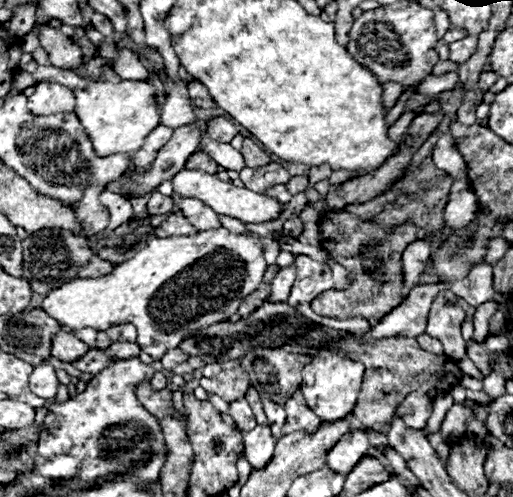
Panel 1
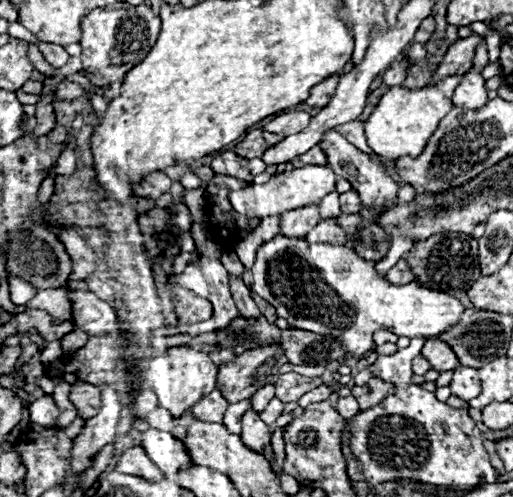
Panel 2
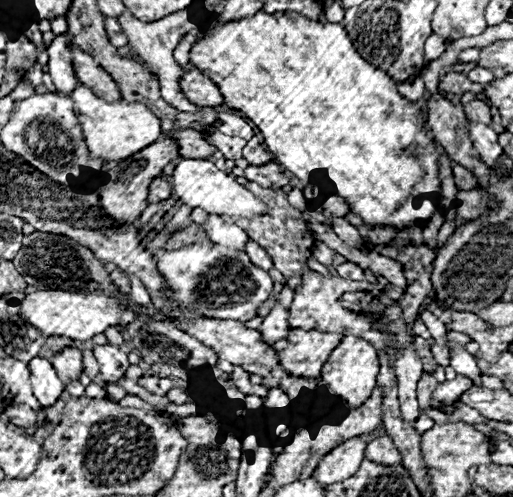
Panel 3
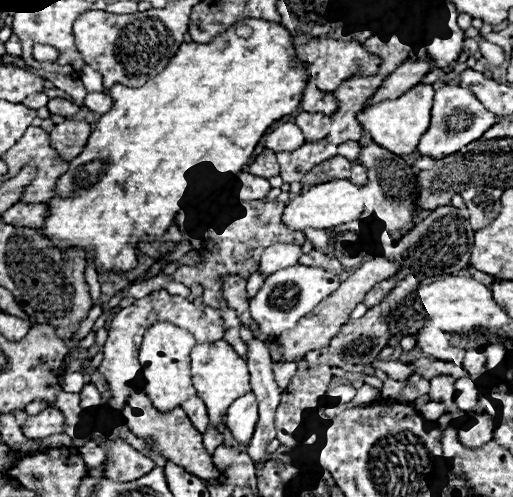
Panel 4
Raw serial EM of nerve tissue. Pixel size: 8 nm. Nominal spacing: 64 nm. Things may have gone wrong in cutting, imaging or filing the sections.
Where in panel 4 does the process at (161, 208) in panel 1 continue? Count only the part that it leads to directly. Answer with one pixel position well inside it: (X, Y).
(359, 175)

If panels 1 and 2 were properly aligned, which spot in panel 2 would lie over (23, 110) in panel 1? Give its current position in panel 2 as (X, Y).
(495, 111)

